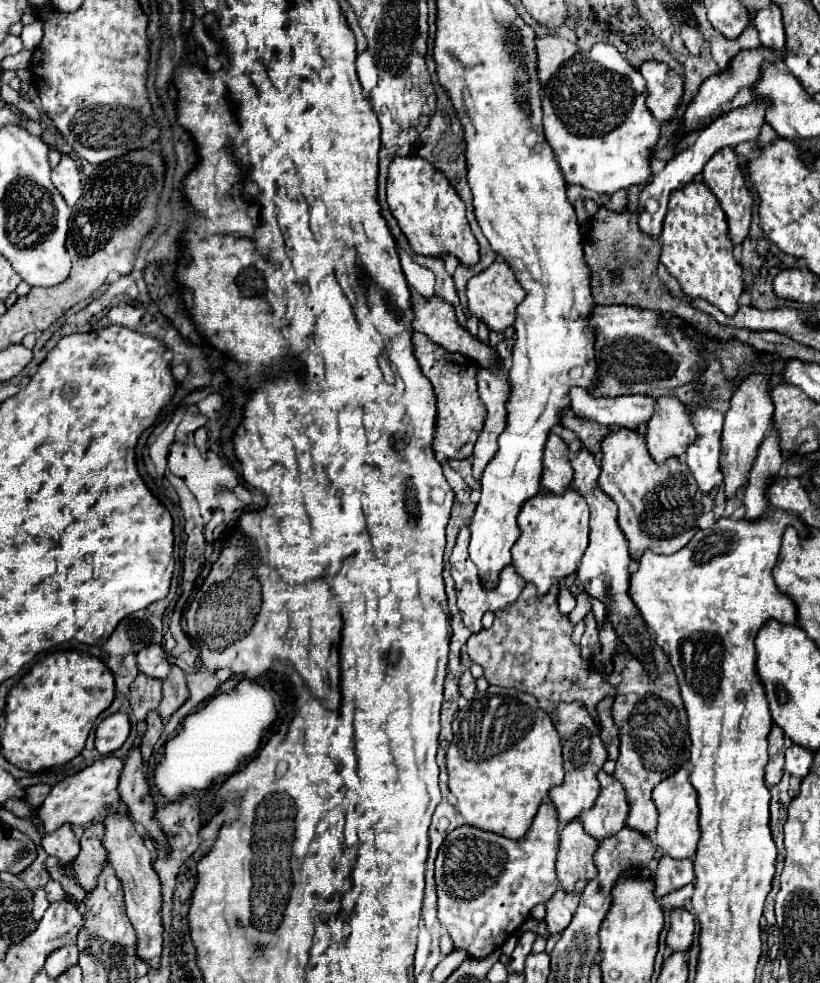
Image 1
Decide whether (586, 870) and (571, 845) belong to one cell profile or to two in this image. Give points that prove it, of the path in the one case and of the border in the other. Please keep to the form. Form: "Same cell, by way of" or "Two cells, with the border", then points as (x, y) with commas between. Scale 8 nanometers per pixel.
Same cell, by way of (582, 859)

